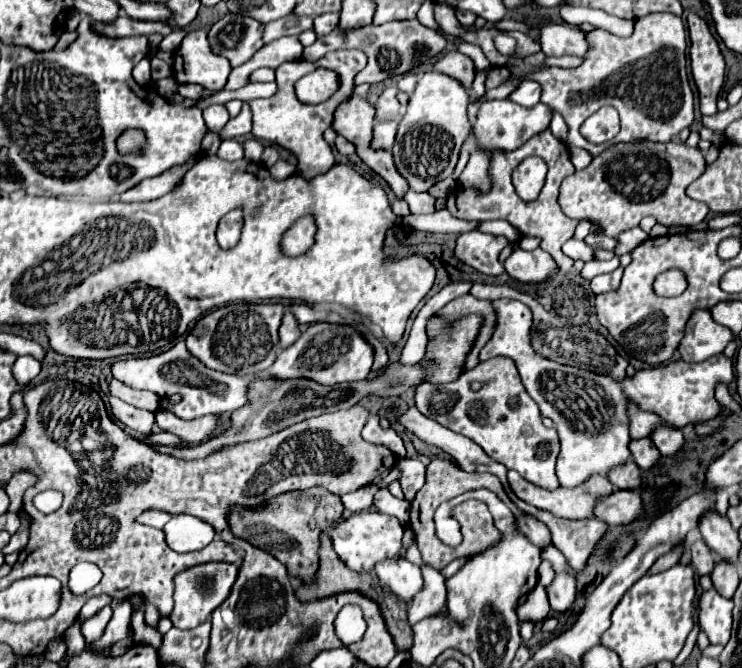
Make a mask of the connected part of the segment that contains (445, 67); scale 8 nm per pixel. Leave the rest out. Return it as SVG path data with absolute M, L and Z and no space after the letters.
M458 51L446 53L434 67L436 67L436 71L446 73L446 75L454 77L456 81L460 81L464 85L464 89L470 89L472 87L476 69L474 69L474 61L470 57L458 53Z

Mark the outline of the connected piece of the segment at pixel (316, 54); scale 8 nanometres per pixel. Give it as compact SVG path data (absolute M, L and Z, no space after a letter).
M410 19L410 21L390 21L384 25L358 27L348 31L346 37L342 31L334 29L332 33L318 37L310 47L304 47L302 57L306 61L318 61L320 57L324 57L328 51L334 51L334 49L362 49L368 55L368 65L356 75L356 85L360 85L360 83L380 83L388 77L402 75L412 67L434 59L438 53L446 49L446 45L448 41L442 33L424 27L418 19Z

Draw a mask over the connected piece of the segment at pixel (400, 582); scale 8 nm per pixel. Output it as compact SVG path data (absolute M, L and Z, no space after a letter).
M404 557L388 559L376 565L376 575L384 587L388 587L396 597L400 597L404 603L410 603L416 593L424 587L420 567L414 567Z

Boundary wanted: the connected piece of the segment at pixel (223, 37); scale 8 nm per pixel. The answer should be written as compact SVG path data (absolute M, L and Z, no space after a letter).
M228 13L210 27L208 41L216 55L226 57L232 67L238 67L264 45L262 23L252 17Z

